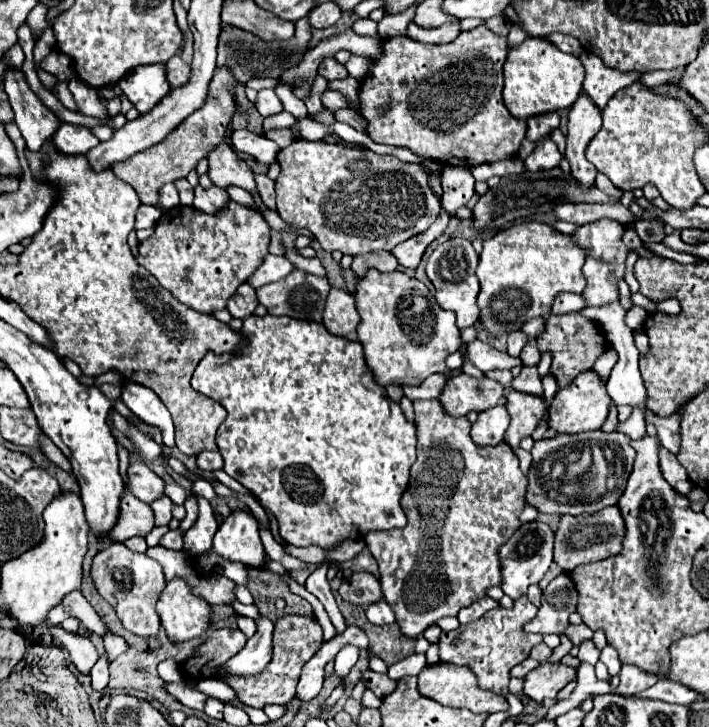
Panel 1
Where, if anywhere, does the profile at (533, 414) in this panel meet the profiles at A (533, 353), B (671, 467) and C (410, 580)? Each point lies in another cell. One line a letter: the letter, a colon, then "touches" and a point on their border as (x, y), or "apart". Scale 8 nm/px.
A: apart
B: apart
C: touches (508, 444)

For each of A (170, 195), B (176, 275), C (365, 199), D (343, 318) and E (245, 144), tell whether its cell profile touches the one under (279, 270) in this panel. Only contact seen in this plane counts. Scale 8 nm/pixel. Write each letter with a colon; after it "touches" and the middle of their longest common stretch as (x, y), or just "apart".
A: apart
B: touches (257, 268)
C: apart
D: apart
E: apart

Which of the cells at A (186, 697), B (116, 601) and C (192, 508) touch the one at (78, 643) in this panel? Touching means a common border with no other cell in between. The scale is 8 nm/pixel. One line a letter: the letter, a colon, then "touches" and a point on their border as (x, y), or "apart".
A: apart
B: apart
C: apart

